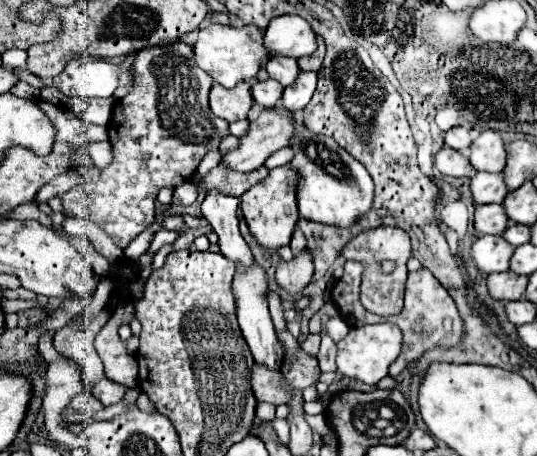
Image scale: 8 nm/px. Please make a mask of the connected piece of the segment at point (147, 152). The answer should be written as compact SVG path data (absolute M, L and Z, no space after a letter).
M176 41L170 47L154 47L154 49L142 49L136 55L134 61L136 69L136 85L134 89L116 101L114 105L114 115L108 125L108 135L110 143L114 147L114 161L106 169L102 169L102 179L98 183L84 183L62 195L64 211L80 217L80 219L90 219L98 223L106 233L114 239L114 243L120 249L126 249L128 243L142 233L146 227L154 223L156 209L154 201L158 197L158 191L162 187L178 187L186 181L192 179L196 173L202 157L208 151L218 149L222 137L230 135L228 121L216 117L210 111L208 105L208 93L214 81L206 71L202 71L194 63L194 51L192 45Z

